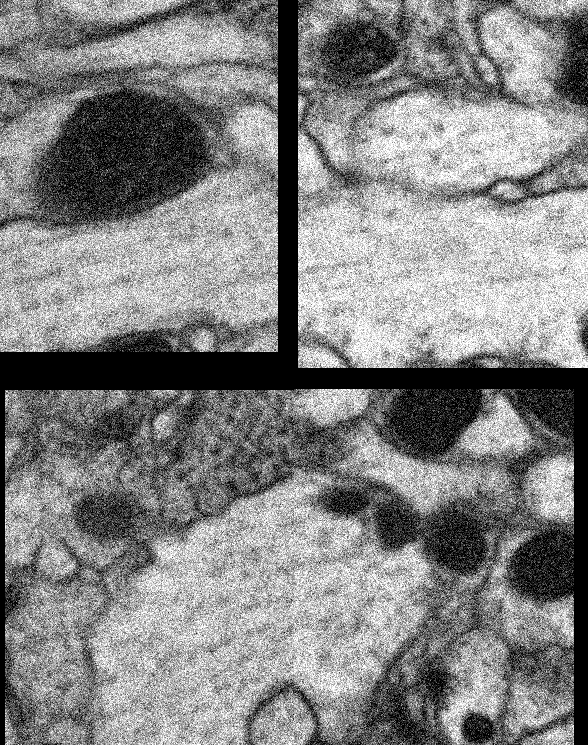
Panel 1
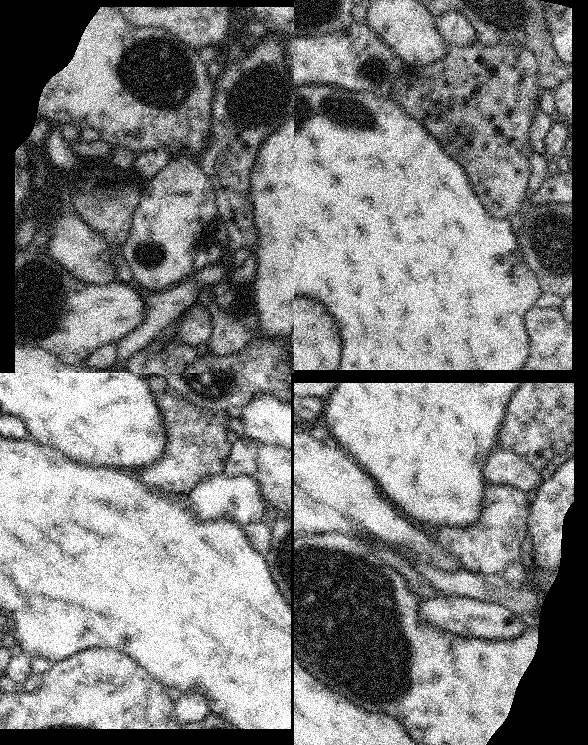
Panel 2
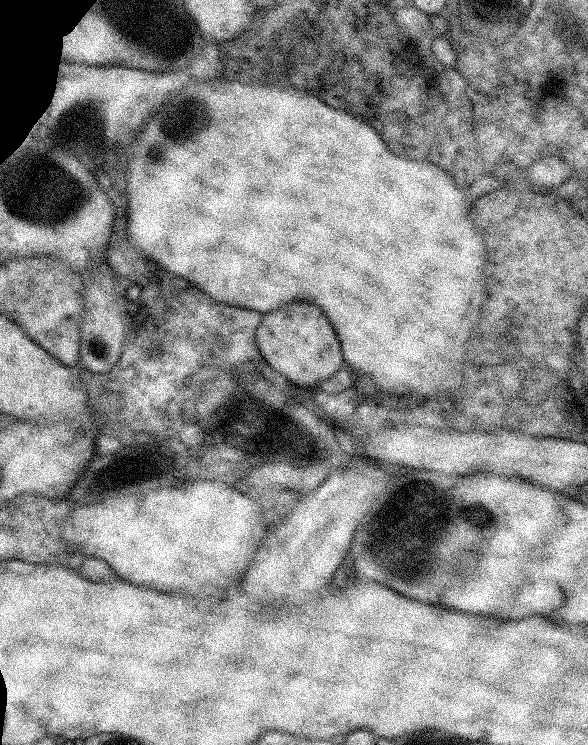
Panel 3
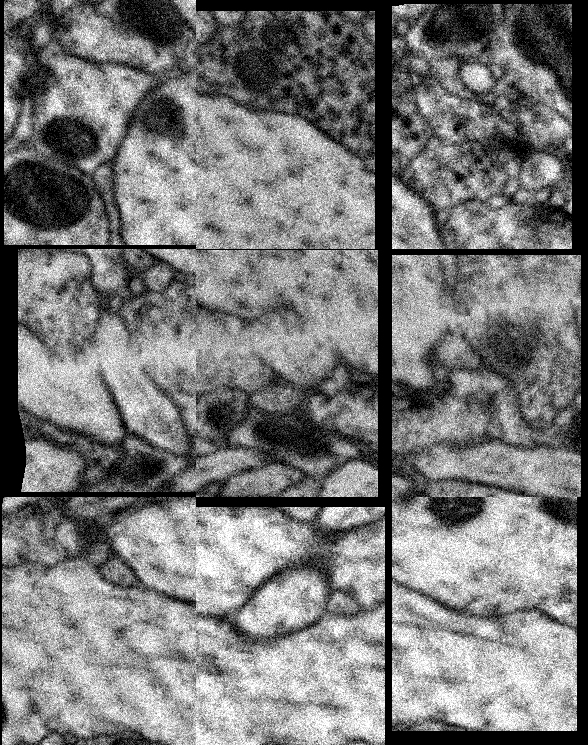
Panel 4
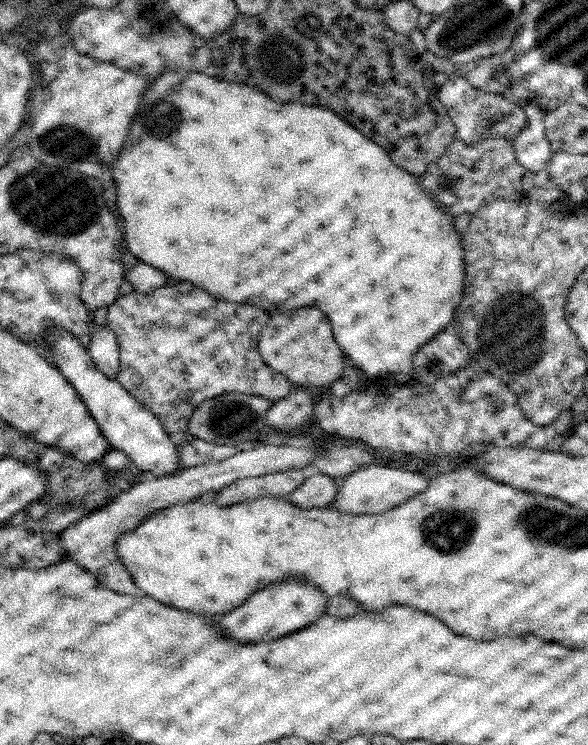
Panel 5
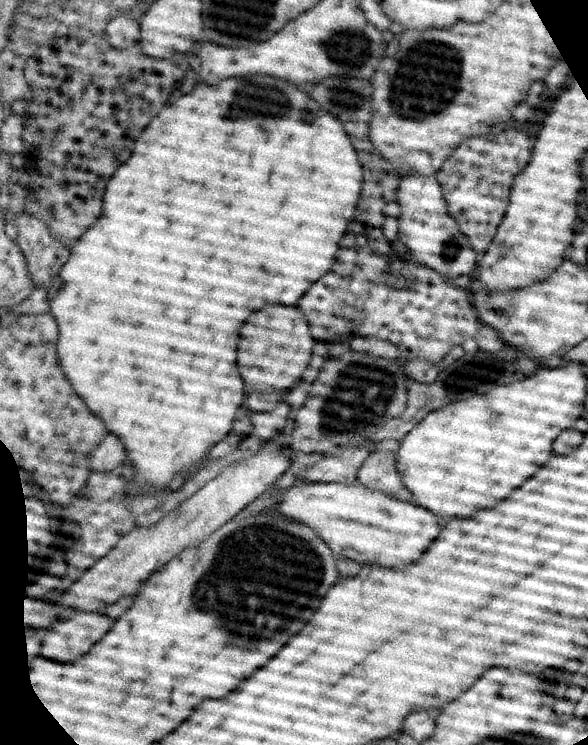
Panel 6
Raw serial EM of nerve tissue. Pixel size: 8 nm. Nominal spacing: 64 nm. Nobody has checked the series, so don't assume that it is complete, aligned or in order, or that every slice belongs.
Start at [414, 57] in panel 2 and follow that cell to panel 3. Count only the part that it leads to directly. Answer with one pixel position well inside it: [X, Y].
[222, 12]

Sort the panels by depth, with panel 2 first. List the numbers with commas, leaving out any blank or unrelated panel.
2, 1, 6, 3, 4, 5

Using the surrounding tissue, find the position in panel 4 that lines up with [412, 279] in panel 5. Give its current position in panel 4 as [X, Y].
[396, 288]

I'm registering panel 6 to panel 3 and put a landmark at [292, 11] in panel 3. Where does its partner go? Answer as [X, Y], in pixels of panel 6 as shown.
[113, 59]

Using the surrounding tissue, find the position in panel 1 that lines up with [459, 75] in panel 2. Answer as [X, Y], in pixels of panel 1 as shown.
[276, 417]

